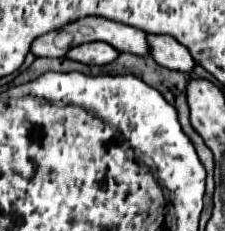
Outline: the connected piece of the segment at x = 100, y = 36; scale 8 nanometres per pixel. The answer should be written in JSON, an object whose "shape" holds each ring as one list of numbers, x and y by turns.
{"shape":[[84,17,80,21,68,23,64,25,64,29,56,29,52,33,46,33,44,37,38,37,32,43,32,53,36,57,64,57,68,53,68,49,82,45,82,43,90,43,90,41,104,41,110,43,116,51,124,51,124,53,134,53,134,55,148,55,148,43,146,43,146,33,124,25,124,23,116,23,116,21,108,21,106,17]]}

